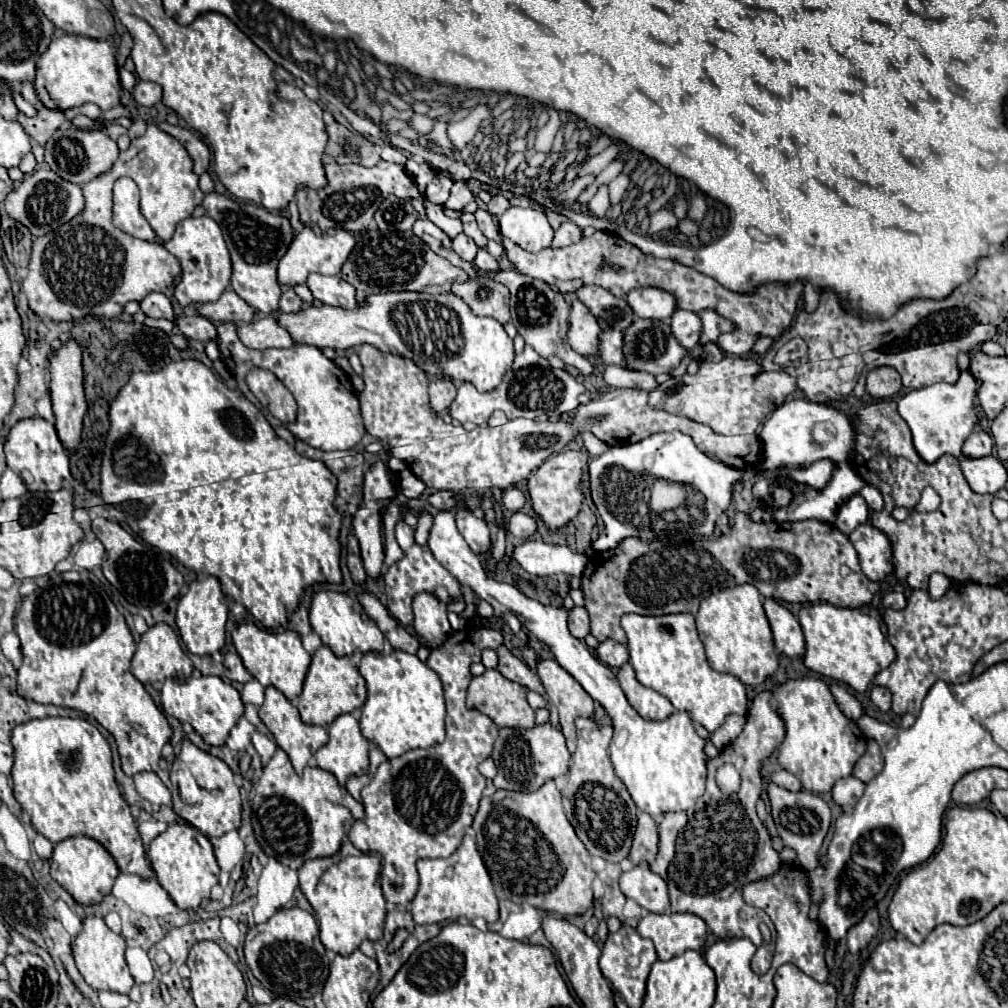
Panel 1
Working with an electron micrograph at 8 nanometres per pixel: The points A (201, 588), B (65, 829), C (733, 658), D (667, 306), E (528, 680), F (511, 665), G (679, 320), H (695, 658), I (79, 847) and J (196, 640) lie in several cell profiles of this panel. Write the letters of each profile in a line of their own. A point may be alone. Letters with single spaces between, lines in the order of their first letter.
A J
B
C
D
E F
G
H
I

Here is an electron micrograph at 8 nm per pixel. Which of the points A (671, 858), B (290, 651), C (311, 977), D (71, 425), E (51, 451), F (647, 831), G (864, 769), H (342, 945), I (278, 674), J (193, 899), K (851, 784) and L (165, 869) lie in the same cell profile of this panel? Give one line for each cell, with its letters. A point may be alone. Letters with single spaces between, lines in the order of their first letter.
A
B I
C
D
E
F
G
H
J L
K

